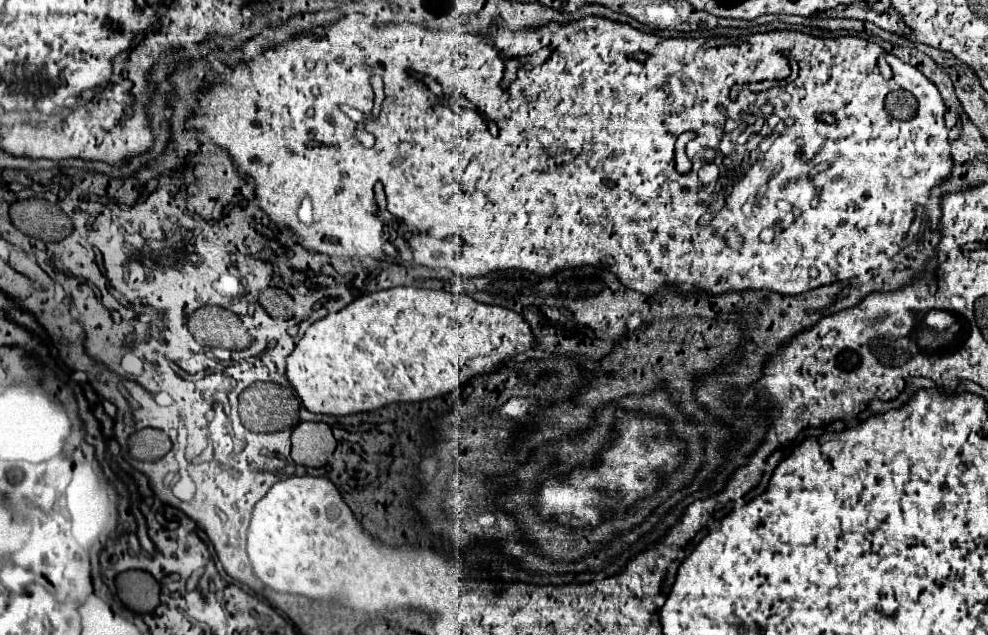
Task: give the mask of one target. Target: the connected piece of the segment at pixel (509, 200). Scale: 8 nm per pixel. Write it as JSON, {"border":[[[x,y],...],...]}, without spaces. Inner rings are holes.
{"border":[[[353,13],[353,15],[343,15],[341,19],[333,21],[327,27],[319,27],[315,33],[301,32],[292,39],[279,39],[279,45],[273,45],[271,52],[265,51],[263,55],[247,59],[243,63],[237,63],[235,67],[225,67],[221,71],[211,73],[211,77],[205,79],[205,87],[201,87],[197,91],[197,95],[195,95],[195,99],[193,99],[195,113],[191,115],[191,123],[193,123],[193,129],[197,129],[201,133],[207,133],[211,137],[211,141],[217,141],[217,147],[225,149],[231,155],[235,171],[247,183],[253,185],[253,201],[255,201],[255,205],[271,221],[275,221],[279,227],[289,229],[291,235],[295,237],[295,243],[299,243],[309,253],[321,253],[321,255],[339,257],[339,259],[345,259],[345,261],[361,261],[365,257],[381,259],[381,247],[385,243],[391,243],[391,245],[397,247],[397,239],[403,239],[403,243],[407,243],[411,247],[415,265],[431,267],[431,269],[449,269],[449,271],[453,271],[457,275],[467,275],[467,277],[479,277],[479,275],[497,273],[497,271],[505,271],[505,269],[531,271],[531,273],[535,273],[539,277],[551,277],[553,273],[563,271],[563,269],[575,269],[575,267],[581,267],[581,265],[601,265],[601,259],[613,257],[611,273],[617,275],[617,279],[627,289],[633,289],[633,291],[639,291],[643,295],[653,297],[659,289],[665,287],[665,289],[675,289],[683,299],[687,299],[689,295],[699,295],[703,291],[705,291],[705,295],[723,295],[723,293],[729,293],[729,291],[747,291],[747,289],[767,289],[767,291],[775,291],[775,293],[781,293],[781,295],[799,295],[799,293],[805,293],[809,289],[815,289],[815,287],[821,287],[821,285],[829,285],[829,283],[835,283],[836,281],[853,283],[853,281],[861,281],[869,271],[877,269],[881,265],[881,261],[891,259],[899,249],[903,249],[905,247],[905,243],[903,243],[905,233],[907,233],[907,229],[909,229],[909,225],[911,225],[911,221],[915,217],[913,215],[913,205],[915,203],[921,203],[921,205],[927,203],[929,189],[935,187],[941,179],[945,179],[951,173],[951,153],[949,153],[949,147],[947,147],[947,129],[945,129],[945,121],[943,121],[945,103],[943,103],[941,93],[937,91],[937,87],[921,71],[917,71],[915,67],[903,63],[895,55],[885,53],[879,45],[875,45],[871,41],[865,41],[861,37],[851,37],[851,35],[823,39],[823,37],[805,35],[805,33],[799,33],[799,31],[769,31],[769,33],[745,35],[745,37],[741,37],[741,43],[737,43],[737,45],[705,47],[706,42],[707,40],[704,37],[657,37],[657,35],[633,29],[627,23],[617,23],[617,21],[611,21],[607,17],[593,17],[593,15],[589,15],[589,17],[583,17],[579,21],[571,21],[567,25],[547,23],[547,25],[537,27],[537,29],[525,29],[525,27],[517,29],[517,31],[497,29],[493,39],[487,43],[487,41],[481,41],[479,37],[475,37],[471,33],[459,33],[459,31],[453,31],[453,29],[447,29],[447,31],[427,29],[423,25],[417,25],[417,23],[395,23],[395,21],[391,21],[391,23],[377,25],[367,15]],[[785,49],[791,51],[791,57],[797,59],[799,73],[803,73],[803,85],[813,85],[813,101],[817,101],[817,103],[821,101],[821,107],[829,107],[827,109],[829,110],[829,124],[817,119],[819,113],[823,110],[819,109],[819,105],[817,105],[817,111],[815,109],[809,111],[815,117],[813,119],[813,141],[811,141],[813,153],[809,153],[809,145],[807,145],[807,151],[803,151],[803,155],[817,155],[817,157],[821,155],[821,159],[813,161],[811,167],[821,162],[829,164],[825,173],[814,176],[819,179],[819,185],[821,185],[821,193],[817,195],[817,205],[812,205],[812,201],[815,199],[815,191],[807,193],[805,178],[798,178],[786,184],[778,195],[780,199],[785,199],[796,209],[809,203],[805,209],[799,209],[801,211],[799,217],[793,219],[793,213],[783,213],[783,211],[774,209],[774,206],[774,211],[769,209],[768,203],[770,202],[768,202],[769,200],[766,197],[768,192],[763,196],[762,202],[756,201],[751,217],[745,216],[742,206],[752,193],[754,193],[754,196],[757,196],[755,187],[753,191],[751,190],[751,176],[758,176],[757,164],[750,168],[743,176],[743,183],[734,185],[732,192],[727,195],[724,208],[719,212],[713,213],[711,224],[708,226],[697,225],[699,217],[702,216],[702,207],[699,205],[697,189],[699,169],[707,163],[716,161],[714,152],[719,149],[718,145],[720,145],[723,139],[736,144],[735,139],[738,139],[741,133],[741,130],[738,128],[729,133],[725,131],[725,115],[729,118],[738,118],[738,121],[744,122],[743,124],[746,127],[748,126],[747,122],[749,122],[749,125],[755,123],[757,119],[755,118],[756,110],[762,104],[762,92],[756,94],[756,102],[755,96],[751,96],[751,92],[747,89],[741,90],[738,97],[735,100],[731,100],[731,89],[737,83],[751,83],[751,81],[765,81],[765,79],[777,79],[777,81],[787,79],[791,75],[791,63],[789,63],[789,57],[785,55]],[[537,51],[545,51],[549,55],[543,59],[543,63],[531,65],[529,57],[533,53],[537,53]],[[879,55],[885,55],[885,61],[887,61],[887,65],[893,71],[891,79],[883,79],[881,73],[879,73],[879,65],[877,65]],[[373,75],[381,75],[383,77],[385,101],[383,101],[381,113],[374,120],[374,145],[371,149],[367,149],[367,147],[363,147],[361,143],[357,143],[353,139],[355,123],[351,123],[347,119],[347,115],[343,115],[339,105],[344,105],[344,97],[348,96],[349,99],[346,104],[357,106],[358,110],[369,117],[369,121],[365,124],[365,129],[368,132],[372,132],[371,111],[375,95],[369,80]],[[425,77],[433,79],[439,85],[439,89],[437,89],[439,95],[433,93],[437,97],[437,105],[435,103],[431,105],[433,109],[429,109],[429,89],[423,83]],[[887,91],[889,93],[893,93],[893,91],[907,91],[907,97],[901,97],[901,101],[899,101],[899,115],[885,111]],[[489,121],[493,121],[497,125],[497,129],[499,129],[497,137],[493,137],[489,133],[489,129],[487,129]],[[683,131],[695,131],[697,136],[686,145],[686,154],[691,160],[693,168],[689,173],[679,175],[675,171],[675,147],[673,147],[673,143],[675,143],[675,139]],[[377,181],[381,181],[385,185],[385,195],[387,195],[387,201],[389,201],[387,211],[391,215],[395,215],[395,219],[391,219],[391,221],[385,221],[385,219],[381,219],[377,215],[379,205],[375,201],[375,191],[373,191]],[[763,229],[773,229],[773,233],[775,233],[775,237],[769,243],[769,247],[767,247],[767,243],[763,243],[759,239]],[[769,255],[773,255],[773,267],[769,265],[767,269],[763,269],[765,259]]]}

